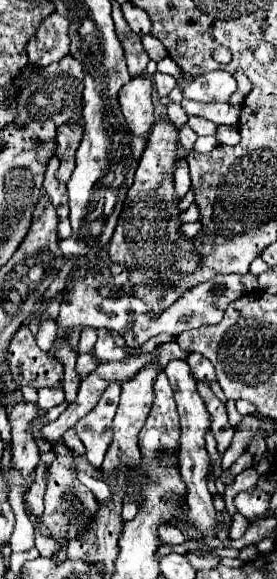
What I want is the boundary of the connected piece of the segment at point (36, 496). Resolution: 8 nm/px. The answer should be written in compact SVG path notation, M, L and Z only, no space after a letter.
M38 464L38 474L36 474L36 482L30 486L30 490L24 494L24 506L26 510L36 518L36 524L38 524L38 530L44 538L52 538L50 532L44 528L40 516L44 512L44 492L46 492L46 484L44 484L44 472L46 472L46 466L44 464Z

